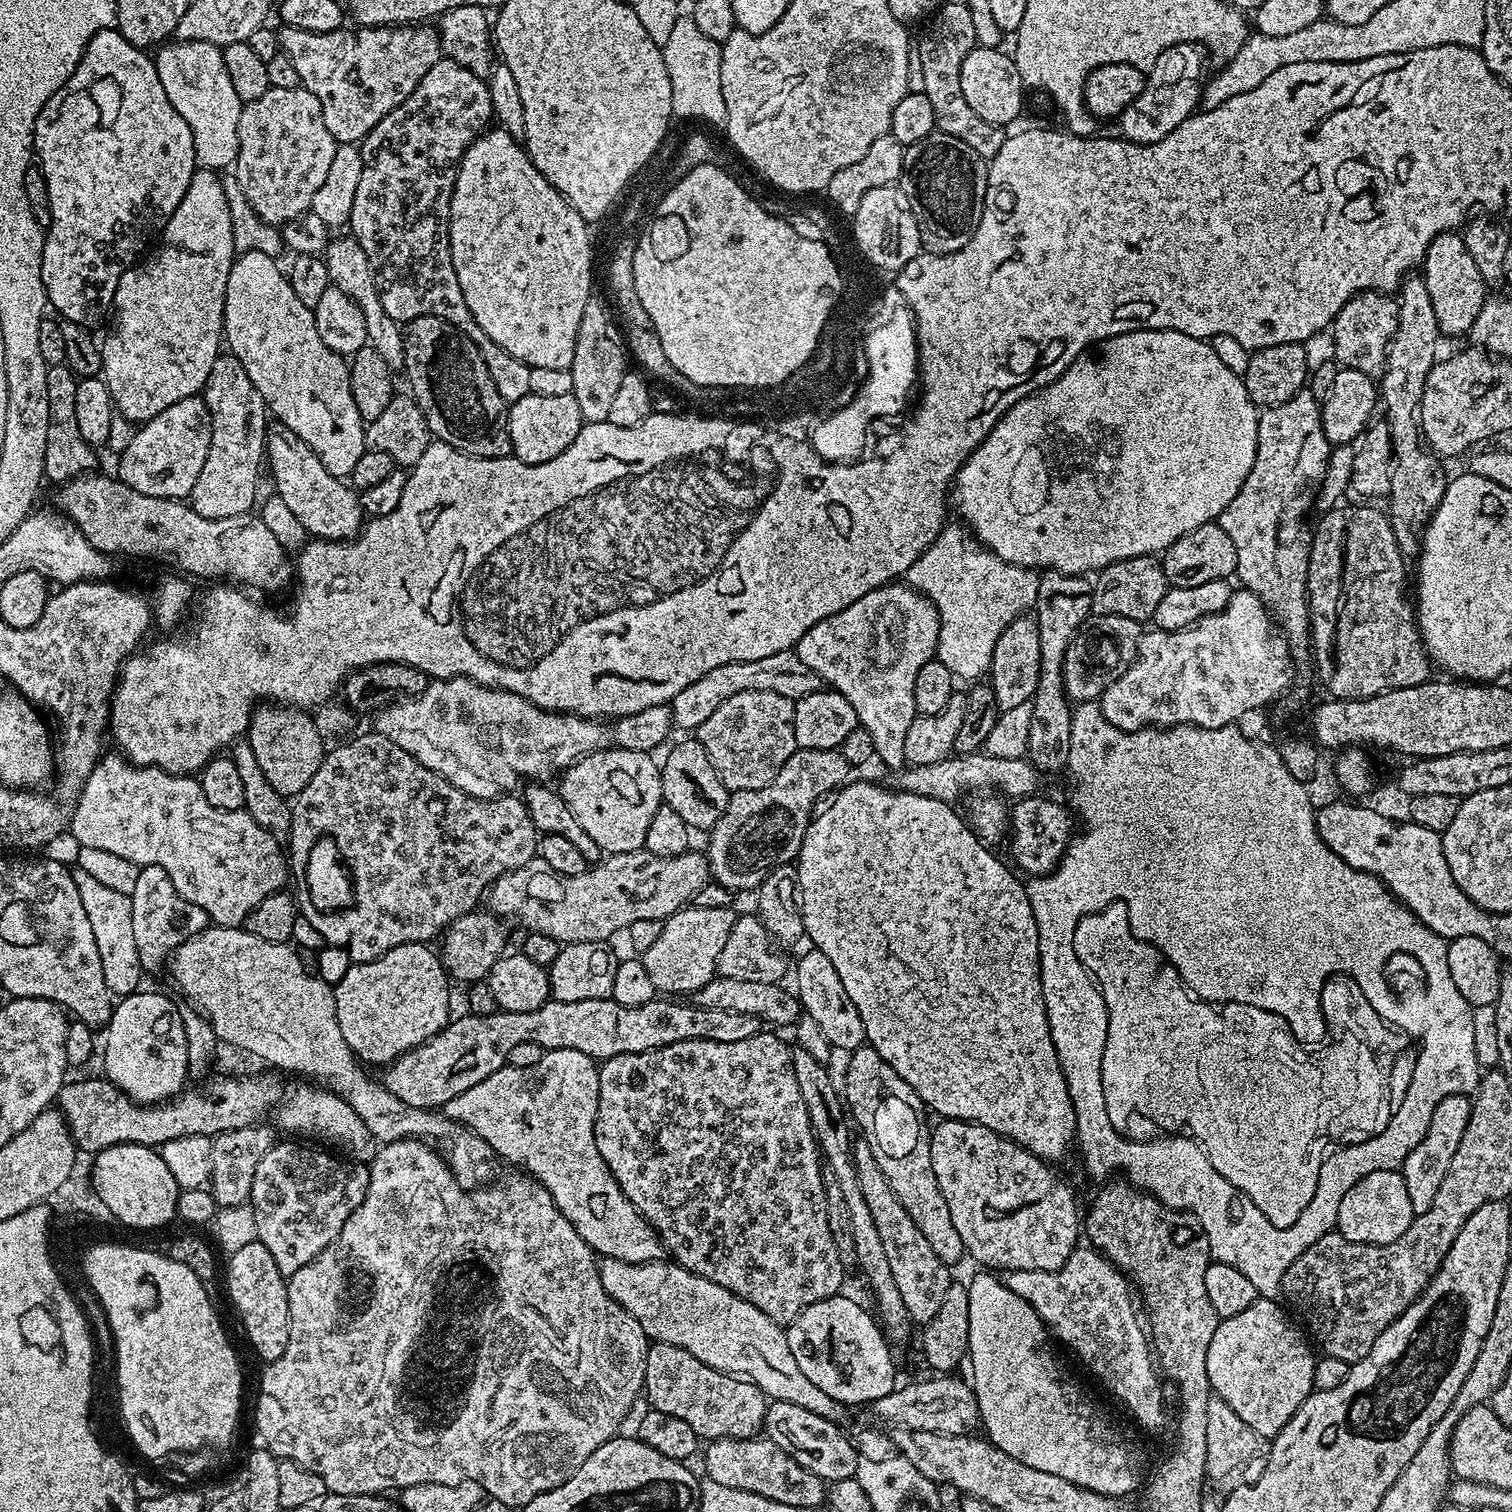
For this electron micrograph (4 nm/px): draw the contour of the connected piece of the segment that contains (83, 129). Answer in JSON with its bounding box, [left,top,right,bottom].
[32,28,196,326]

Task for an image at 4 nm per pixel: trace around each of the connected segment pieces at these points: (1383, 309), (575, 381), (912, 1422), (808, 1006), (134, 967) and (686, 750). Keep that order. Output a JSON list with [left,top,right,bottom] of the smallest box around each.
[[1330,292,1398,378],[570,294,630,424],[870,1374,980,1436],[794,950,865,1054],[71,868,142,998],[659,738,729,830]]

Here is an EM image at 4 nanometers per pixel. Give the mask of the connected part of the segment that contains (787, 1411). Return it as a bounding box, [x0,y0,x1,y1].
[763,1400,860,1482]

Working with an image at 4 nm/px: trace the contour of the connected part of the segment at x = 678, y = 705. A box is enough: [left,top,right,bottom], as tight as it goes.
[672,650,822,730]

